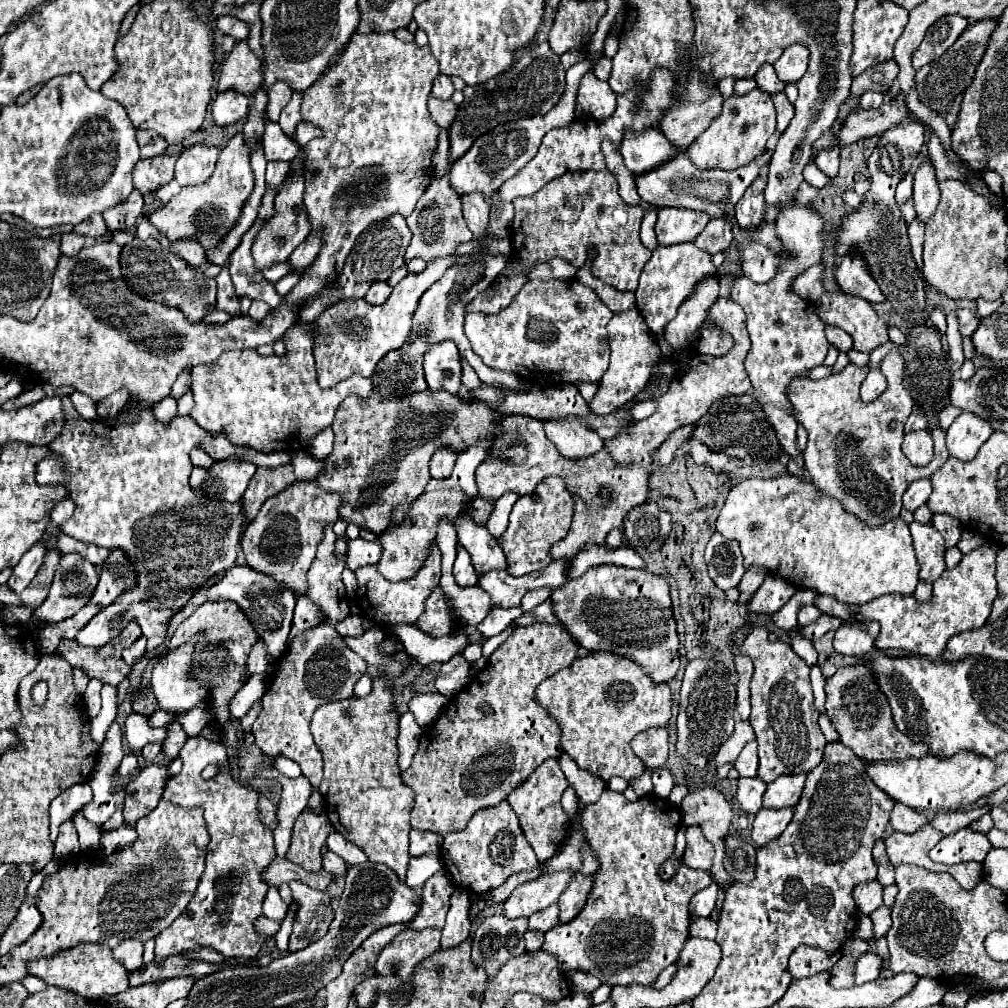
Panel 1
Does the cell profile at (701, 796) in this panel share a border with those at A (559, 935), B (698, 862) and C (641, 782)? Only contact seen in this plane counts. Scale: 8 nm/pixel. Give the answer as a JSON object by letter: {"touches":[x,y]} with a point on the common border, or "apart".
{"A":{"touches":[680,814]},"B":{"touches":[707,840]},"C":"apart"}

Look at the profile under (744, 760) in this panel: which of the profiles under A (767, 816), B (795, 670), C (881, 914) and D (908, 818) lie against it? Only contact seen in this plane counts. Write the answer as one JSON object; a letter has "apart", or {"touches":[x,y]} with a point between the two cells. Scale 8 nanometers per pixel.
{"A":"apart","B":{"touches":[758,756]},"C":"apart","D":"apart"}

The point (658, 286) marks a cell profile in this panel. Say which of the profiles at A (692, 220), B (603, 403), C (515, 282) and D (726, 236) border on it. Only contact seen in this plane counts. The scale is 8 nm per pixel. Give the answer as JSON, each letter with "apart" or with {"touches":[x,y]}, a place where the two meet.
{"A":{"touches":[675,244]},"B":{"touches":[645,322]},"C":{"touches":[642,270]},"D":{"touches":[701,249]}}

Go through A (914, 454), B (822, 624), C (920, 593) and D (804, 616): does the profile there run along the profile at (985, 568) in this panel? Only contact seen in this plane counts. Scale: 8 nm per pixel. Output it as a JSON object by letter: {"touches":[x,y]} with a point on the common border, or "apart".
{"A":"apart","B":{"touches":[834,616]},"C":{"touches":[926,600]},"D":{"touches":[817,609]}}

